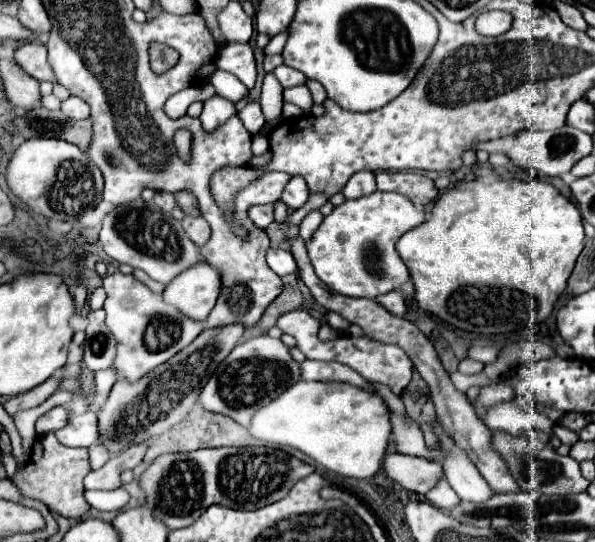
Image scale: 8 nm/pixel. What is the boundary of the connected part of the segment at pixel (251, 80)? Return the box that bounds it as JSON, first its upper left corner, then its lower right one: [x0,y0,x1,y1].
[217,44,255,88]

